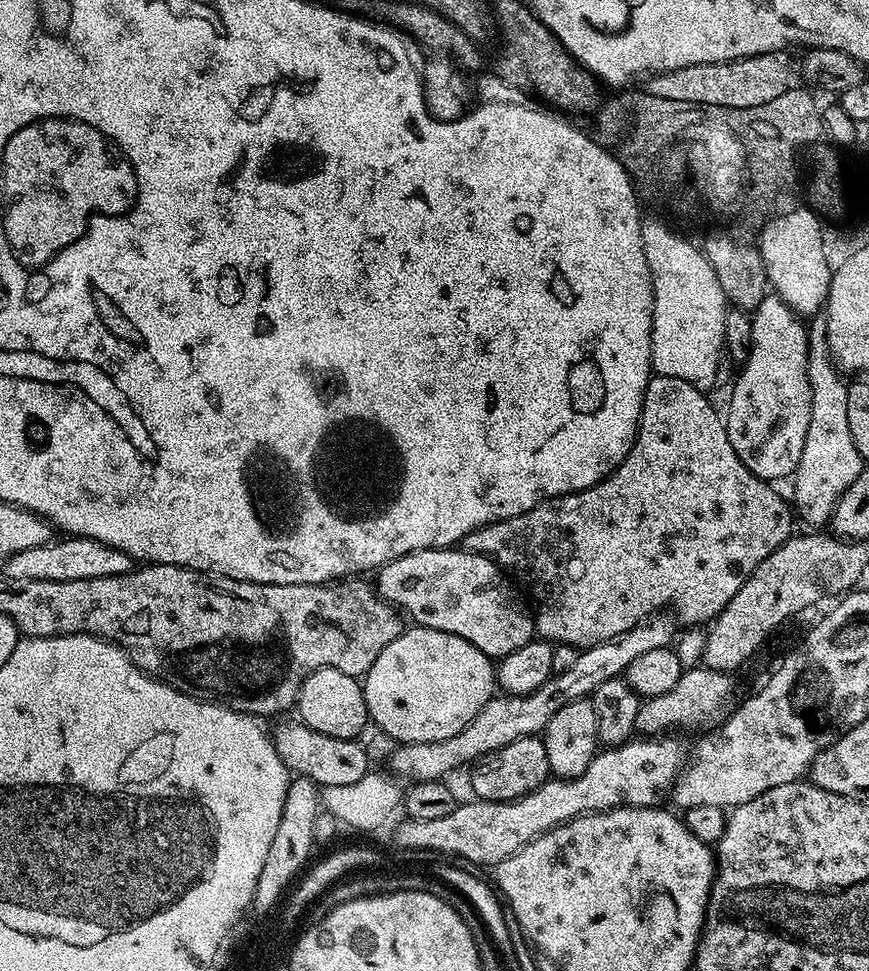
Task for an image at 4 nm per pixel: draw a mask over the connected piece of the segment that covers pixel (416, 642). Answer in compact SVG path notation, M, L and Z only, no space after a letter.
M412 626L401 631L398 638L394 638L394 642L390 642L390 646L386 646L386 650L382 650L382 654L378 654L374 666L370 666L370 670L365 672L362 677L364 685L364 697L366 698L366 710L368 711L368 719L373 725L377 724L390 739L396 740L397 745L402 744L429 744L430 742L442 742L446 738L454 738L454 734L458 734L476 717L478 710L482 710L482 706L486 706L486 702L490 702L494 693L497 691L496 670L493 661L486 654L482 654L482 650L478 650L478 646L474 646L470 642L466 642L466 638L458 638L458 634L450 634L442 630L434 630L433 628L421 628Z

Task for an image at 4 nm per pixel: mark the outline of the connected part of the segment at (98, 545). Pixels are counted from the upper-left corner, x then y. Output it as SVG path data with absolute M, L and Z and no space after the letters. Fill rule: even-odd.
M68 536L53 539L51 542L22 550L14 554L2 566L3 575L9 580L37 580L38 582L78 582L82 578L110 578L114 574L132 571L134 561L122 550L106 546L94 538Z

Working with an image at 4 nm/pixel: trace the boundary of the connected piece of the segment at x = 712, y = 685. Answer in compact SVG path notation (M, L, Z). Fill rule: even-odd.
M698 667L698 668L689 668L678 678L678 682L671 690L666 690L666 694L662 694L661 696L653 696L651 698L645 699L643 703L640 705L640 709L638 710L638 718L636 719L636 732L640 734L664 734L669 730L676 730L672 728L700 728L704 723L707 722L711 716L716 716L720 712L720 707L723 706L724 703L728 700L728 680L730 680L729 673L727 672L715 672L712 668L706 667Z

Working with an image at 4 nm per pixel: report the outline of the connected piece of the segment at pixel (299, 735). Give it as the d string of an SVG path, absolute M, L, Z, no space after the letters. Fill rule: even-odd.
M293 722L293 724L282 725L277 732L274 732L274 743L278 758L282 758L289 773L313 780L324 790L327 788L351 789L354 782L358 782L370 771L368 752L360 745L359 739L330 738L326 734L318 734L310 730L304 724Z

